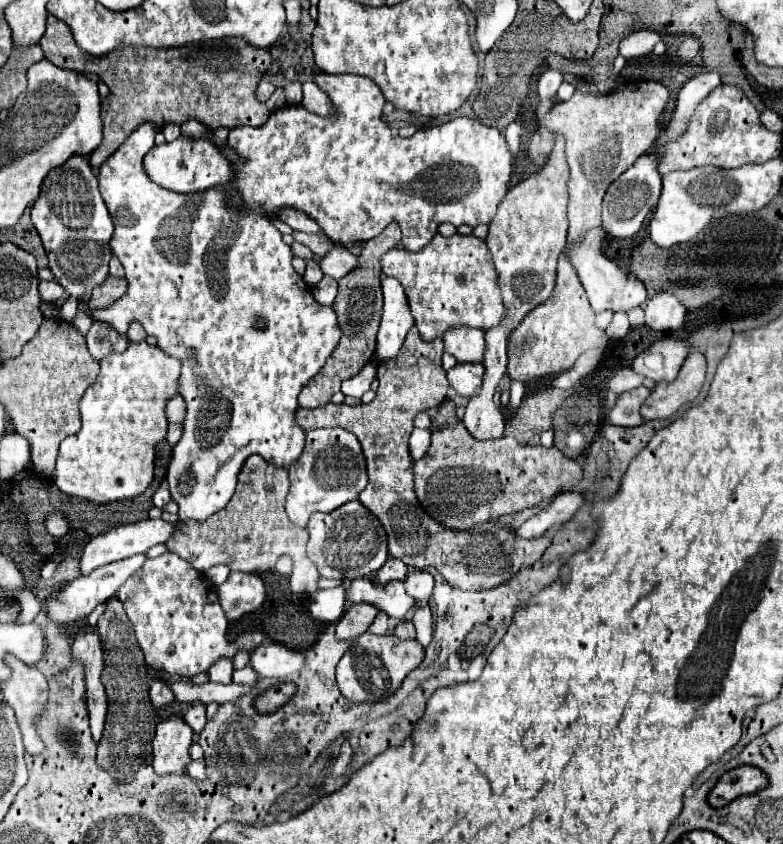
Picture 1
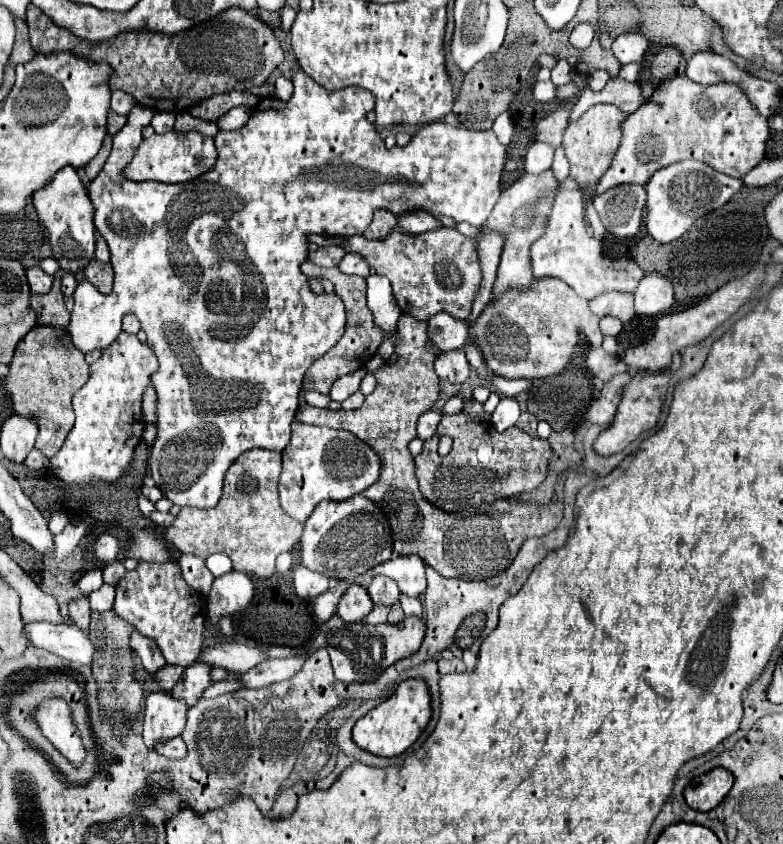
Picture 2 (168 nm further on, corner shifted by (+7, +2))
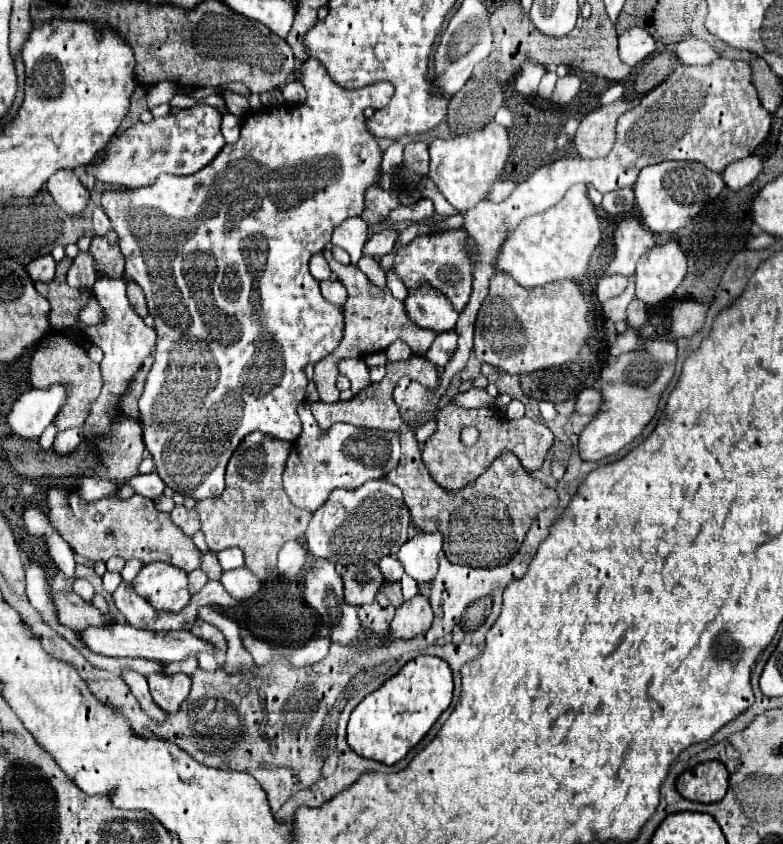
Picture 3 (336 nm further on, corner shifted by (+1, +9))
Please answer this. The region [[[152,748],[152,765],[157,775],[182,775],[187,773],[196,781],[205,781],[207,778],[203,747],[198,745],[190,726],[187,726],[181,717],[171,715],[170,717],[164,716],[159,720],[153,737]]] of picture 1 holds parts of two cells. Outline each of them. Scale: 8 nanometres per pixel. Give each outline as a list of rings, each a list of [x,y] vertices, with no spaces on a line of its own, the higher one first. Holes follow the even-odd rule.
[[[171,715],[159,720],[152,742],[152,765],[155,773],[182,775],[190,766],[189,750],[195,735],[184,719]]]
[[[195,740],[190,747],[189,755],[191,755],[192,762],[187,768],[187,775],[196,781],[205,781],[207,778],[206,758],[203,747],[198,745],[198,741]]]

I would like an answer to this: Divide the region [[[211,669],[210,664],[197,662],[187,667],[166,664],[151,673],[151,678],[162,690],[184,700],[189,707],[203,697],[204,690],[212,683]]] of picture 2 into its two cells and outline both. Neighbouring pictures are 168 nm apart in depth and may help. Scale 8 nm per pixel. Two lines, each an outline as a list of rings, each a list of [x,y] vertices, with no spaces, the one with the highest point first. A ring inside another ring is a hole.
[[[194,662],[185,667],[182,677],[179,677],[176,685],[169,689],[169,694],[177,699],[184,700],[186,704],[192,706],[203,697],[203,692],[208,688],[211,680],[210,664]]]
[[[166,664],[164,668],[160,668],[154,673],[151,673],[151,678],[162,690],[169,693],[169,689],[176,685],[179,677],[182,677],[185,667]]]

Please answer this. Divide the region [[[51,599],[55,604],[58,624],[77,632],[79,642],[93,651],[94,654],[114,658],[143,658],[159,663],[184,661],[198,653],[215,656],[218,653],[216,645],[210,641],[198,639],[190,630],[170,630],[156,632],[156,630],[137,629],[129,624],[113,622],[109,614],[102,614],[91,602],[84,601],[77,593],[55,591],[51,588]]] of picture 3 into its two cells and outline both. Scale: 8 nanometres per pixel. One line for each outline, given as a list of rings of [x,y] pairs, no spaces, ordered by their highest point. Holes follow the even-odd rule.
[[[51,588],[58,624],[69,629],[83,630],[87,627],[111,624],[109,614],[102,614],[91,602],[84,601],[77,593],[55,591]]]
[[[112,621],[111,624],[91,626],[76,632],[79,642],[83,646],[93,651],[94,654],[111,658],[143,658],[165,664],[184,661],[184,659],[201,652],[212,656],[218,653],[216,645],[213,645],[210,641],[198,639],[187,629],[156,632],[156,630],[137,629],[137,627],[127,623],[121,624]]]

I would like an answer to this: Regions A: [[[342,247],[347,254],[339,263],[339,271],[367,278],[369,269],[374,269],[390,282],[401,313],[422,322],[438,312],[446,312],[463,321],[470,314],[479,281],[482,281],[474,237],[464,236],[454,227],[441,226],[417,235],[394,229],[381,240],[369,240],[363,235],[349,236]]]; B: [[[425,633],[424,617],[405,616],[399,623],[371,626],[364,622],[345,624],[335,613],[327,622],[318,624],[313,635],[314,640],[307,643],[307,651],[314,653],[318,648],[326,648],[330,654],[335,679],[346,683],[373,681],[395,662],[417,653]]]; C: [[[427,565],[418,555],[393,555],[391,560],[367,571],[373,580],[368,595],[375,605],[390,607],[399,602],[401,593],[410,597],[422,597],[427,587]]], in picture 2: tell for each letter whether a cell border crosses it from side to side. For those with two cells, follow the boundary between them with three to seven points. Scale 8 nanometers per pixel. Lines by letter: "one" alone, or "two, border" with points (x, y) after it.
A: two, border (347, 253), (351, 251), (360, 254), (367, 262), (369, 268)
B: one
C: two, border (373, 577), (379, 574), (387, 575), (397, 585), (400, 593)

